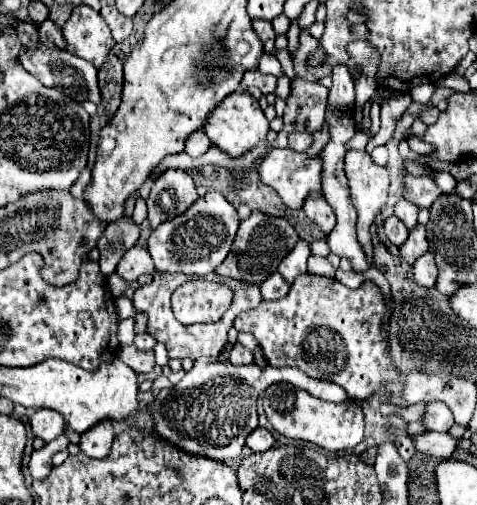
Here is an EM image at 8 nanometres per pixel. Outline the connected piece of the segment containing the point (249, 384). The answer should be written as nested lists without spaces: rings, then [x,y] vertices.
[[[225,356],[199,358],[195,360],[191,372],[187,372],[175,388],[159,392],[153,404],[153,428],[161,438],[177,444],[189,454],[201,454],[213,460],[229,462],[241,456],[245,438],[257,428],[257,412],[253,412],[253,406],[259,392],[281,380],[287,380],[289,384],[295,384],[321,400],[351,400],[341,386],[309,378],[297,368],[267,366],[261,370],[257,364],[233,366]]]

